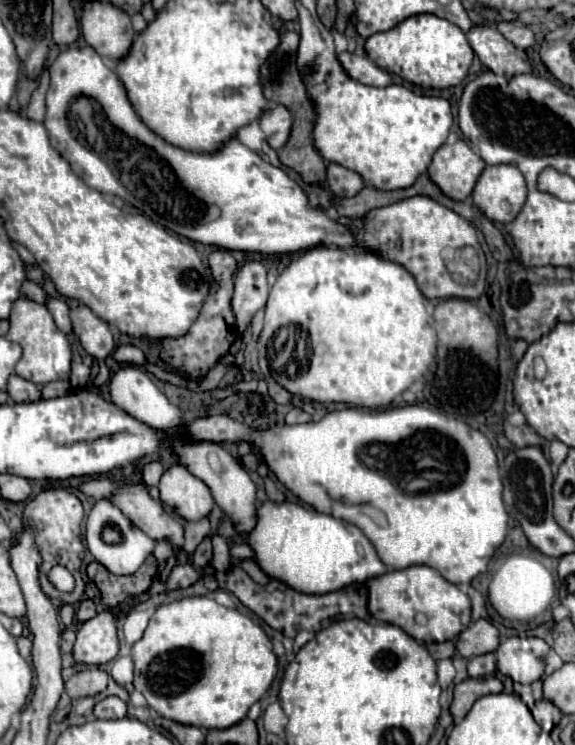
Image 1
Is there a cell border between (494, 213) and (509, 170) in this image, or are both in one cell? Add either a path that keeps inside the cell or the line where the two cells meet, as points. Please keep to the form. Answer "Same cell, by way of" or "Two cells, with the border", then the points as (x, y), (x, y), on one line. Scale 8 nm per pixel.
Same cell, by way of (499, 191)

